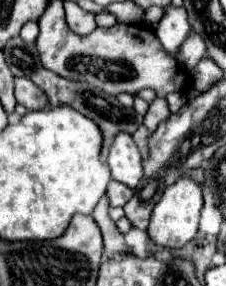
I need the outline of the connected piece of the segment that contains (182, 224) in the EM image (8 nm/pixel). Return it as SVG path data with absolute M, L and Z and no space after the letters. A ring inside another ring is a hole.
M181 176L175 184L171 184L171 186L165 188L161 200L153 208L151 224L149 224L149 236L151 236L151 240L155 244L167 246L167 248L181 248L181 246L185 246L197 234L199 210L201 208L203 208L201 184L195 182L193 178Z

